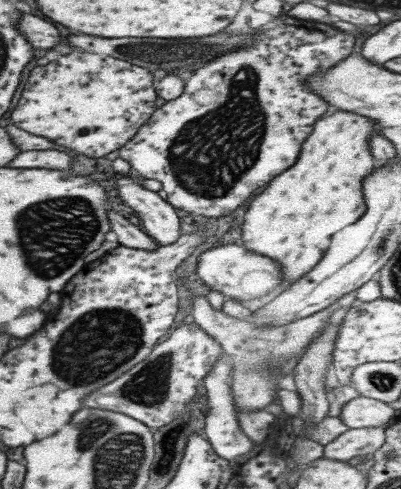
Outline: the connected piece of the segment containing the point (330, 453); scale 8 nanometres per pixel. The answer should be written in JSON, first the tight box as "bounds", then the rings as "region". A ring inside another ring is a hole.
{"bounds":[322,428,384,462],"region":[[[354,428],[340,434],[336,440],[324,446],[322,458],[336,460],[336,462],[348,462],[354,456],[366,456],[374,454],[384,444],[384,428]]]}

